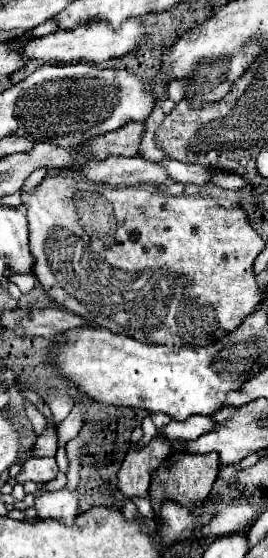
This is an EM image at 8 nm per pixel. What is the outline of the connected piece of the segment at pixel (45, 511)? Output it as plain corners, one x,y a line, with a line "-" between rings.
61,488
57,492
41,492
35,498
35,508
39,518
61,518
65,524
71,524
79,514
77,490

